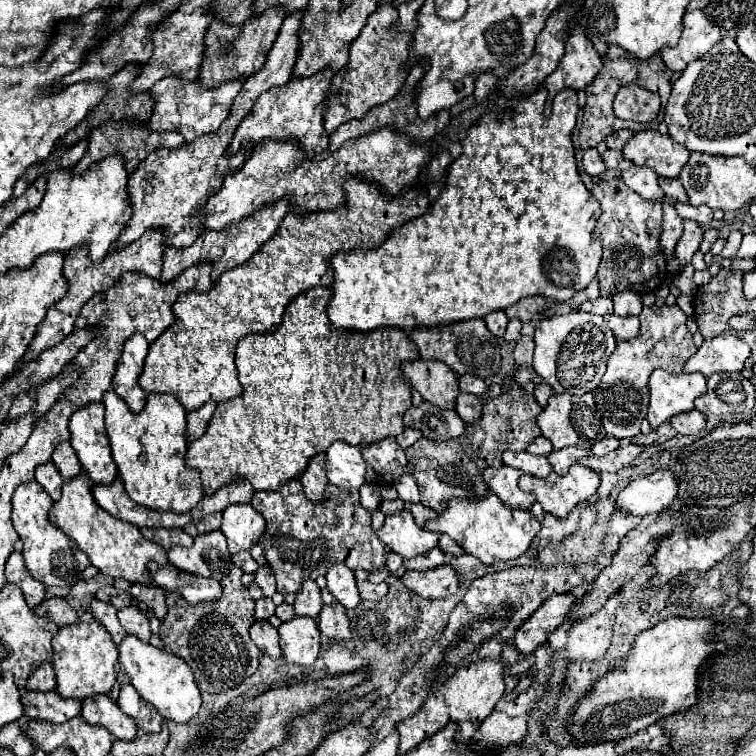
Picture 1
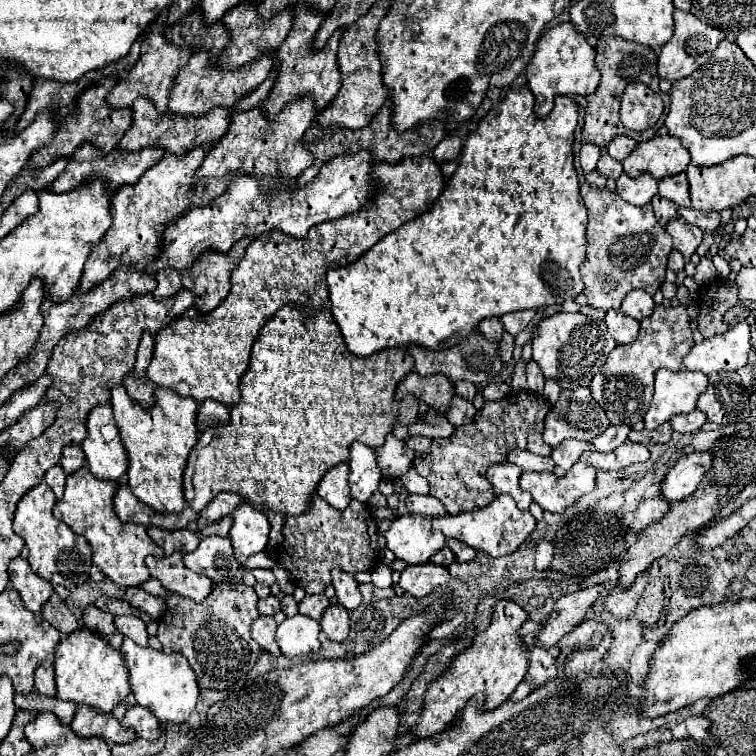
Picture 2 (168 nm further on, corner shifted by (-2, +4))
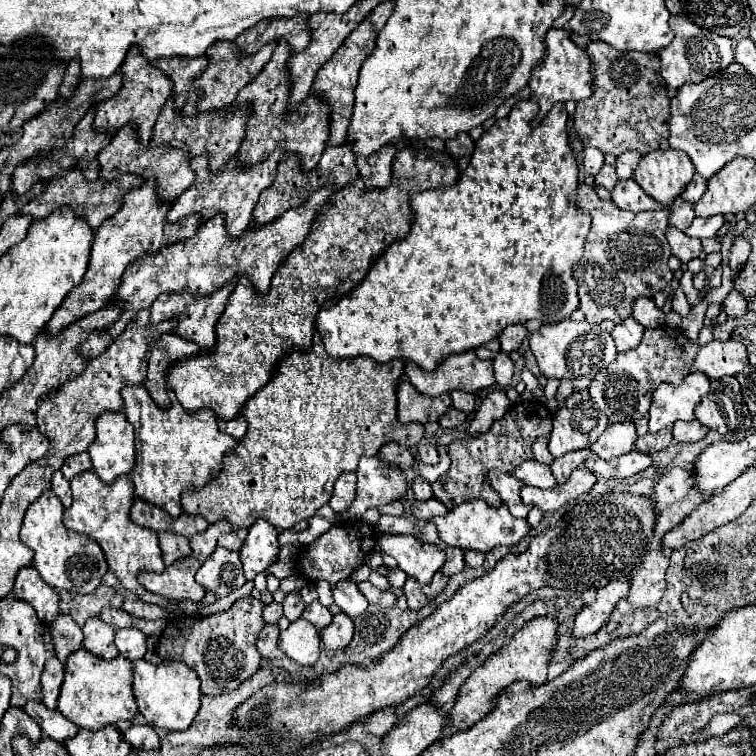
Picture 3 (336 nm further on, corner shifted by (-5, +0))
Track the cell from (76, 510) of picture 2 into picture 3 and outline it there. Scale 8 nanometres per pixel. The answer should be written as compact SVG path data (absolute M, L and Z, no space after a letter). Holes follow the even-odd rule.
M92 471L80 473L76 479L70 481L74 501L70 509L64 509L64 525L68 531L76 531L82 535L92 537L104 551L106 561L108 561L108 571L112 571L122 587L142 601L158 603L162 605L166 599L152 595L144 591L142 585L138 585L138 573L140 571L164 571L166 565L160 555L158 547L158 535L150 529L138 527L130 521L130 505L134 501L134 489L132 489L132 479L128 475L120 477L120 481L114 481L112 485L104 485Z

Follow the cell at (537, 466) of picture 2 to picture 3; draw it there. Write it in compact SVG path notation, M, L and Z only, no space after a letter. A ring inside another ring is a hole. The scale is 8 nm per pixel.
M528 459L522 465L518 465L514 471L514 477L518 477L526 485L534 485L540 489L550 489L556 485L556 479L550 471L550 465L538 463L536 459Z

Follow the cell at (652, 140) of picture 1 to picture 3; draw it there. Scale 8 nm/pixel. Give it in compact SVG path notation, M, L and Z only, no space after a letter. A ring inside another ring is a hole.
M656 149L640 159L632 179L656 201L670 205L692 181L694 165L690 157L674 149Z

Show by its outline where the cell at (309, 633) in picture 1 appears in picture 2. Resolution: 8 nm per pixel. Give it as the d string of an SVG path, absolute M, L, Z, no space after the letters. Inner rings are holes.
M297 613L277 627L275 641L285 657L307 657L319 651L319 631L319 621Z

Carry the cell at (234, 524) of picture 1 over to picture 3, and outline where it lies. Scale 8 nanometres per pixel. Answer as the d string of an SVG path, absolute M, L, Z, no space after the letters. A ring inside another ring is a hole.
M258 519L250 529L244 545L240 547L240 559L246 579L254 579L260 571L278 559L278 531L264 519Z

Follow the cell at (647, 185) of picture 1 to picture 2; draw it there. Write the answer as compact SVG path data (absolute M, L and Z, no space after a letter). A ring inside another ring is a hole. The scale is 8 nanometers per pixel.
M623 173L617 179L617 195L627 203L643 207L643 205L651 203L653 195L657 195L657 181L649 173L641 175L637 179L631 179L629 175Z

